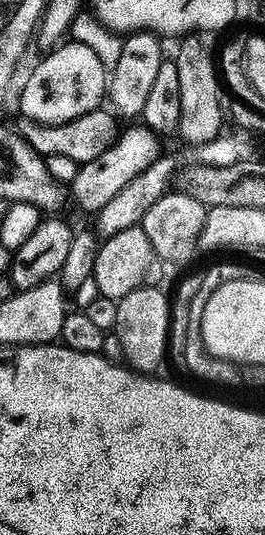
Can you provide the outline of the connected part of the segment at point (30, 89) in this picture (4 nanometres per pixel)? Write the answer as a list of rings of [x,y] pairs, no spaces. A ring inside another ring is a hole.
[[[73,42],[57,45],[34,69],[18,96],[18,108],[35,124],[64,124],[89,112],[99,111],[108,92],[108,69],[88,46]]]

